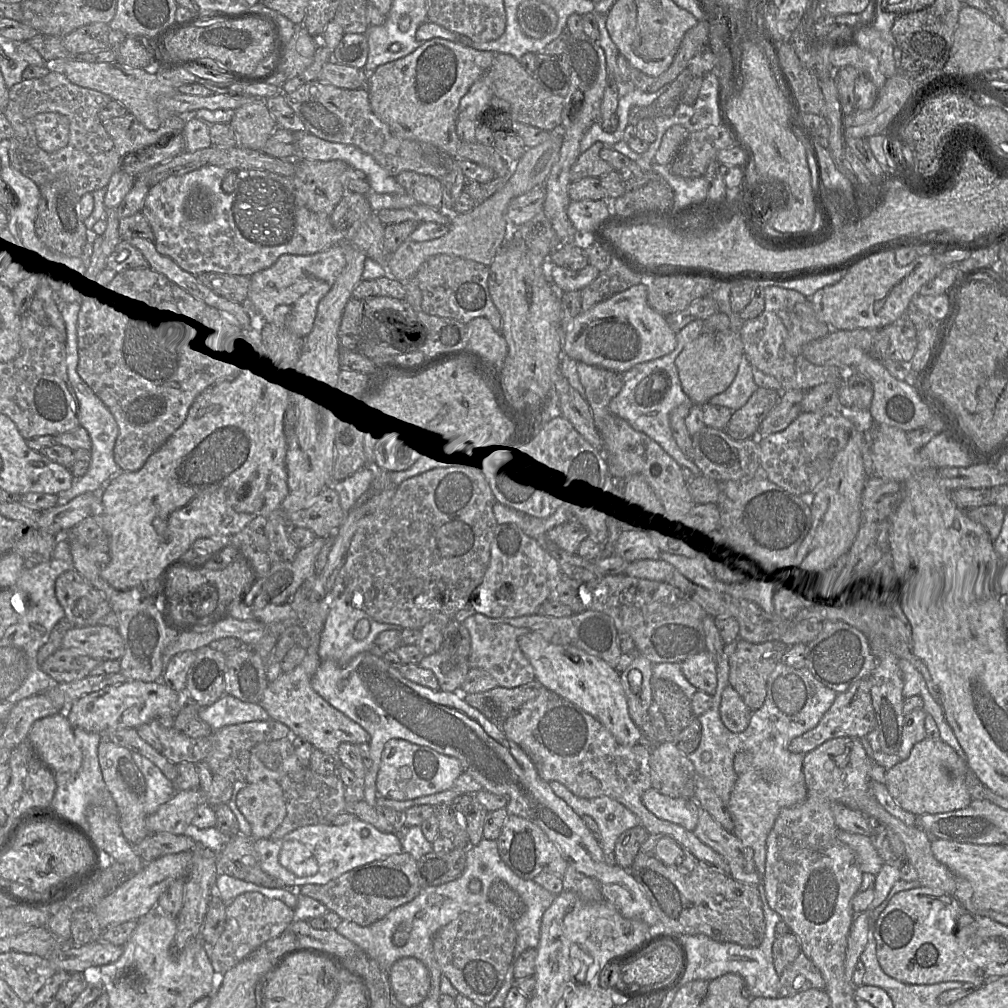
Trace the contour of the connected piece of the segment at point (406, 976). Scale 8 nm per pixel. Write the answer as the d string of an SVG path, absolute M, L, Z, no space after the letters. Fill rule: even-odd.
M403 957L393 964L389 982L394 1000L411 1007L426 999L431 978L429 970L421 961L414 957Z

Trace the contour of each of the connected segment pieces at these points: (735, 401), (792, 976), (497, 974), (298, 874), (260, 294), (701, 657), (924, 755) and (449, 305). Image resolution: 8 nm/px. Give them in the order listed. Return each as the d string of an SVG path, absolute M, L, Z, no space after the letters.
M743 354L731 385L722 393L713 396L708 402L712 405L737 410L746 404L758 388L753 379L752 365L746 355Z
M801 951L780 975L779 997L793 996L811 988L825 990L825 982L819 969Z
M491 901L461 913L440 928L433 947L441 972L458 992L479 1004L488 1004L500 990L513 959L517 933L507 914Z
M355 818L343 825L316 824L303 826L286 834L279 840L271 840L270 838L257 839L254 841L254 847L263 871L280 879L285 886L284 888L294 891L306 884L324 885L345 872L403 851L399 834L380 832L373 825L359 818Z
M340 244L309 255L282 254L272 266L250 276L248 306L264 322L284 327L298 337L305 337L313 328L320 300L331 289L345 265Z
M704 650L680 663L685 678L699 691L714 694L717 686L717 665L713 656Z
M924 738L912 746L909 756L885 771L885 786L889 794L903 810L919 816L922 814L938 814L967 807L973 799L966 787L968 766L965 760L940 738Z
M438 254L422 263L416 281L422 293L421 310L427 314L469 323L476 317L485 317L496 331L501 331L502 317L488 288L489 267L454 255Z

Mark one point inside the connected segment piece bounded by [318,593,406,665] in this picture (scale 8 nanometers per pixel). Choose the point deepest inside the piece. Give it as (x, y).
(337, 642)

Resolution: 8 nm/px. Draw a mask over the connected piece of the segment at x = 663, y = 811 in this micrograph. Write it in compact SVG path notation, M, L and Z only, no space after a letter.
M650 788L643 793L642 802L659 819L678 824L691 832L697 826L700 807L694 798L671 798Z

